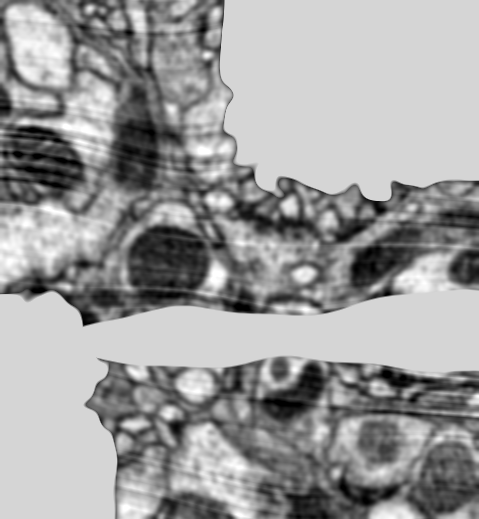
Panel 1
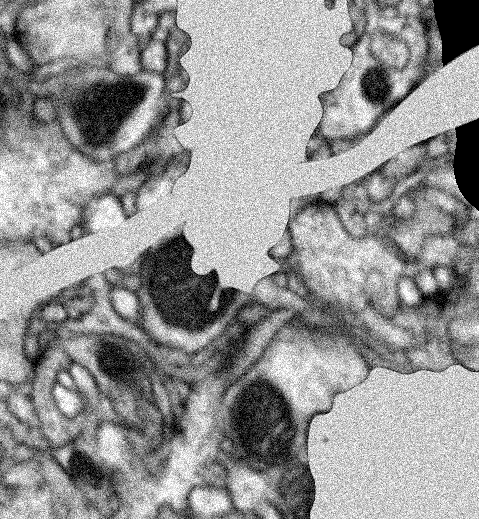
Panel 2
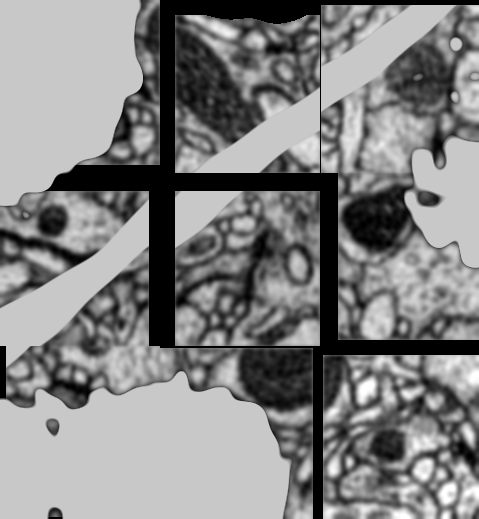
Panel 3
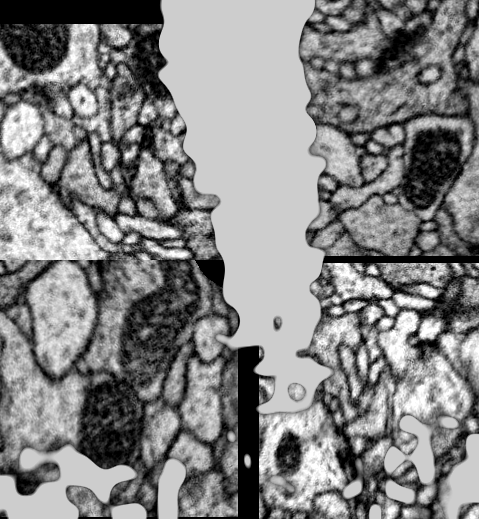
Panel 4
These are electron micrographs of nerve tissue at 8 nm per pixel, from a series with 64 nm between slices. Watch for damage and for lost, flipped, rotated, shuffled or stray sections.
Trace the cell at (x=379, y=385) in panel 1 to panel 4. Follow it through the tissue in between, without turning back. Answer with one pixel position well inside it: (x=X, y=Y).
(x=372, y=166)

